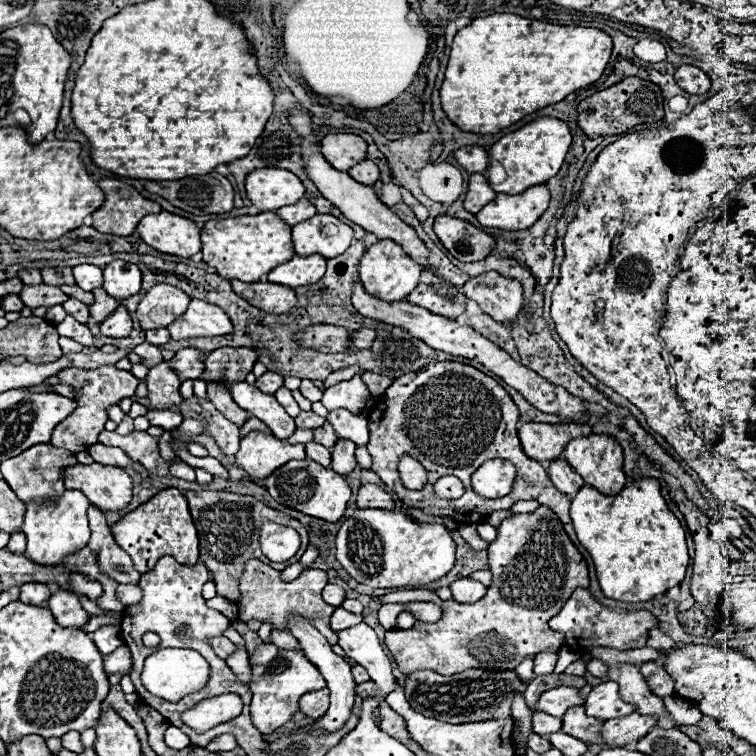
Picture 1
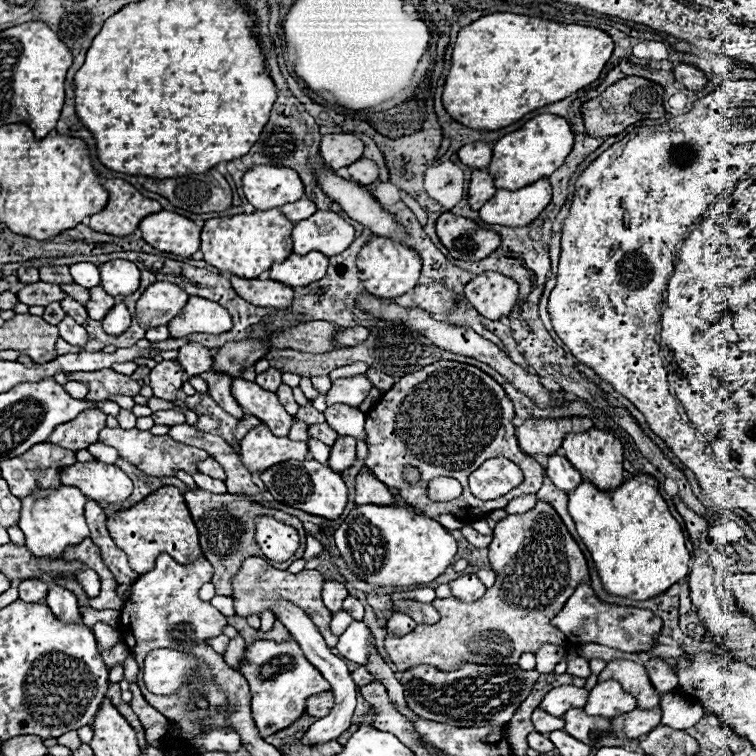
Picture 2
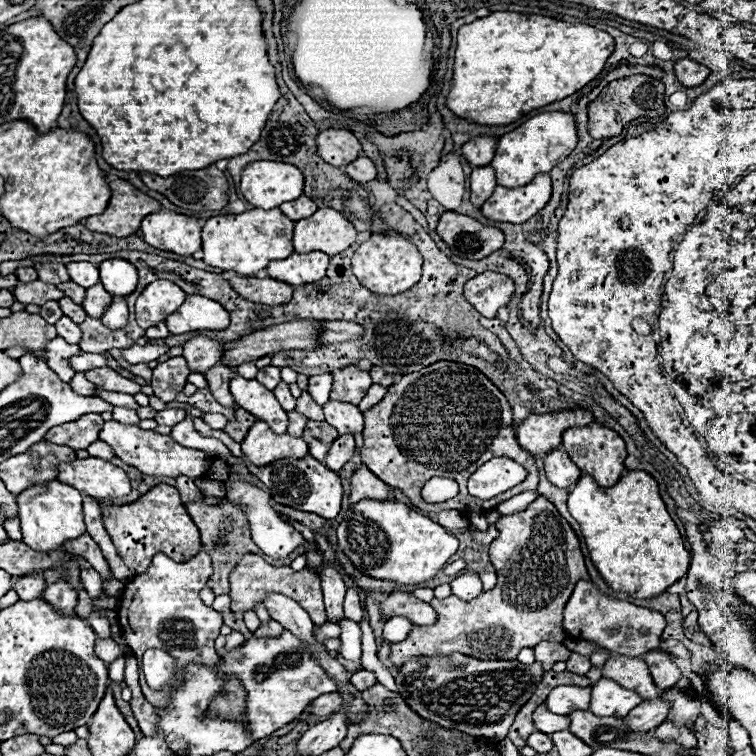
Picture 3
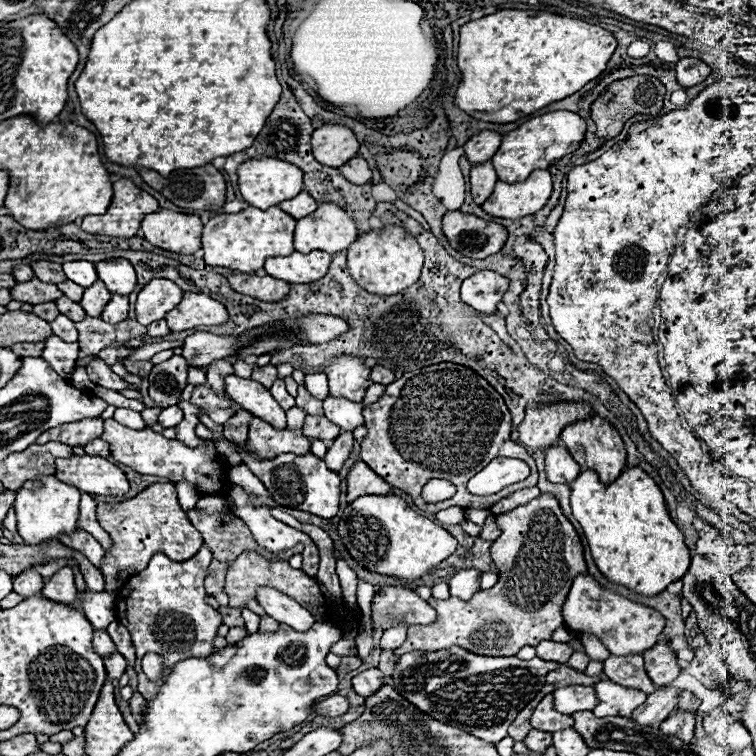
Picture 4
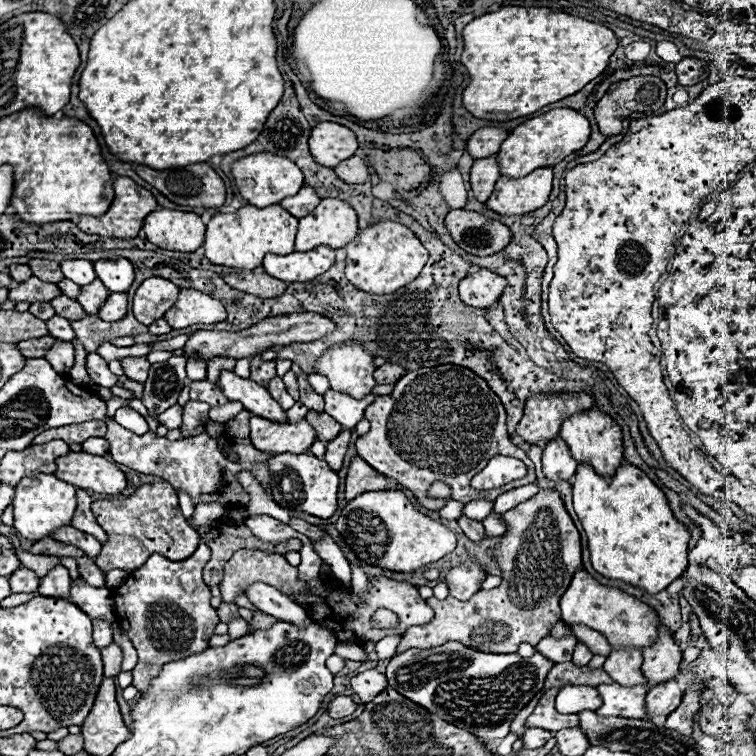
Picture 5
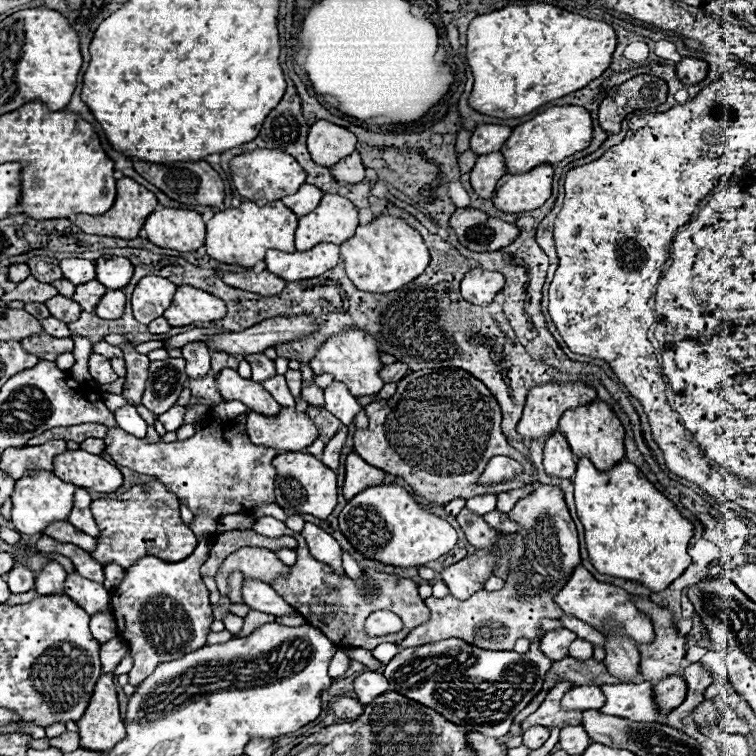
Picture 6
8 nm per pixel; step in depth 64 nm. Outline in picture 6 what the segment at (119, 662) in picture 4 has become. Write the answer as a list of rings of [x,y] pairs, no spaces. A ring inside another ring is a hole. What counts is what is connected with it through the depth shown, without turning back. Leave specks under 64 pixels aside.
[[[120,638],[106,642],[102,646],[102,670],[104,670],[104,674],[110,674],[126,654],[128,654],[128,646]]]

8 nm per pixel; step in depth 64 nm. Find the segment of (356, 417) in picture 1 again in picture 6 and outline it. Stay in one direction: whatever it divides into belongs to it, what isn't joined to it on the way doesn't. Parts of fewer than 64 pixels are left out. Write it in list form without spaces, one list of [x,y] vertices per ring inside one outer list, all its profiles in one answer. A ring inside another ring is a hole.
[[[332,382],[330,386],[324,388],[324,398],[326,398],[326,410],[332,412],[344,426],[354,422],[354,416],[360,412],[360,404],[356,398],[350,394],[346,384],[342,382]]]

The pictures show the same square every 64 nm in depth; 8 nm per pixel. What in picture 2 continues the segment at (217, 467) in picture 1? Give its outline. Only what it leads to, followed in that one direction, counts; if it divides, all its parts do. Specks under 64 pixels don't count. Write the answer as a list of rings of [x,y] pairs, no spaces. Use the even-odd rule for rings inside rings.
[[[208,457],[206,460],[199,462],[198,469],[200,472],[214,479],[225,481],[227,478],[223,467],[212,457]]]

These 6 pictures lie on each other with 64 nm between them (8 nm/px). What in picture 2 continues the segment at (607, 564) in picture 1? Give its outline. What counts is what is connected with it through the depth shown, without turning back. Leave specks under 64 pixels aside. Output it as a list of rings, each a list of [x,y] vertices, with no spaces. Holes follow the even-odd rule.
[[[636,474],[616,490],[598,490],[592,482],[582,482],[570,494],[568,510],[576,522],[582,542],[592,554],[602,584],[610,594],[624,596],[630,600],[650,600],[658,594],[664,594],[672,584],[676,584],[688,574],[690,552],[686,550],[684,532],[668,512],[668,506],[658,492],[658,482],[654,476]]]

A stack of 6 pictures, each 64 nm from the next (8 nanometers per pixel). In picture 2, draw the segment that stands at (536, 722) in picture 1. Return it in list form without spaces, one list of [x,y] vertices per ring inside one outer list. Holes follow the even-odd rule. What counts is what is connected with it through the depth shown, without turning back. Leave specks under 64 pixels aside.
[[[536,708],[534,714],[532,714],[532,722],[534,722],[534,728],[536,732],[540,734],[550,734],[554,730],[562,730],[566,724],[562,718],[556,718],[556,716],[550,716],[548,712],[544,712],[542,708]]]

